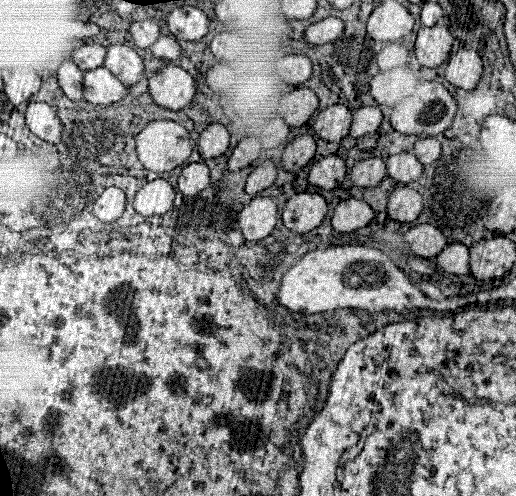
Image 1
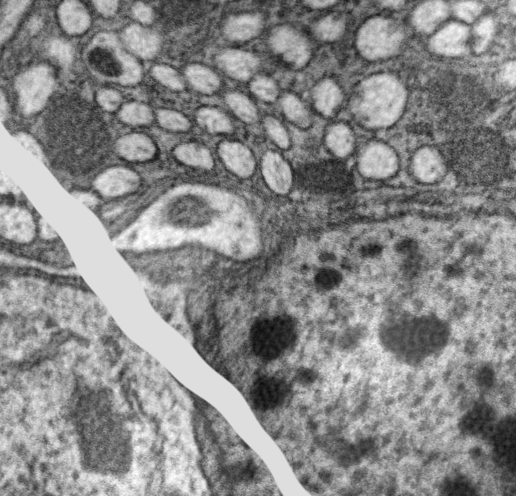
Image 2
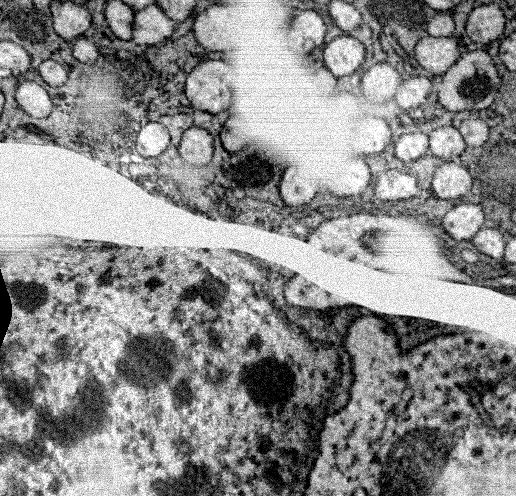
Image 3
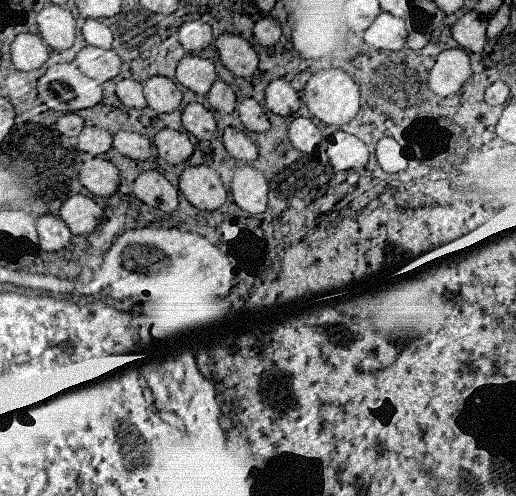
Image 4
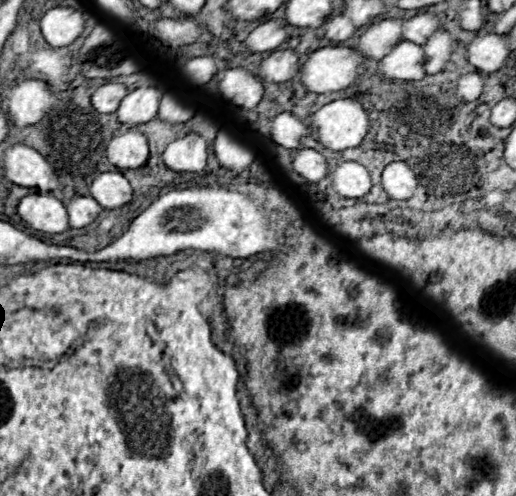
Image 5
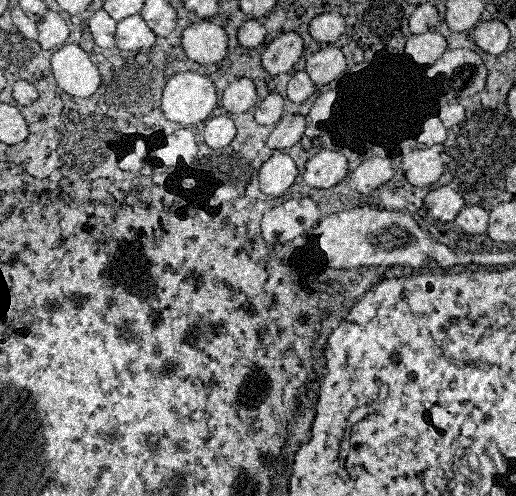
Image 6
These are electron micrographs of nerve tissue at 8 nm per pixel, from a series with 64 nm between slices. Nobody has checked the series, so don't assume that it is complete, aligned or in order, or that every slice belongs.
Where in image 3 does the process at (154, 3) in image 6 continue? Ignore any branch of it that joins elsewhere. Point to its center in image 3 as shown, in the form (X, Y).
(177, 3)

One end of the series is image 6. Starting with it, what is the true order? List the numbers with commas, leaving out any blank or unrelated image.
6, 4, 1, 2, 5, 3

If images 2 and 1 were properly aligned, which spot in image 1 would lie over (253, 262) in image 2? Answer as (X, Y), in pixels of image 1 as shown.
(282, 314)

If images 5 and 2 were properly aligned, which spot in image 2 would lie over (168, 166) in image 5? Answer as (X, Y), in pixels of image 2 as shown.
(179, 161)

